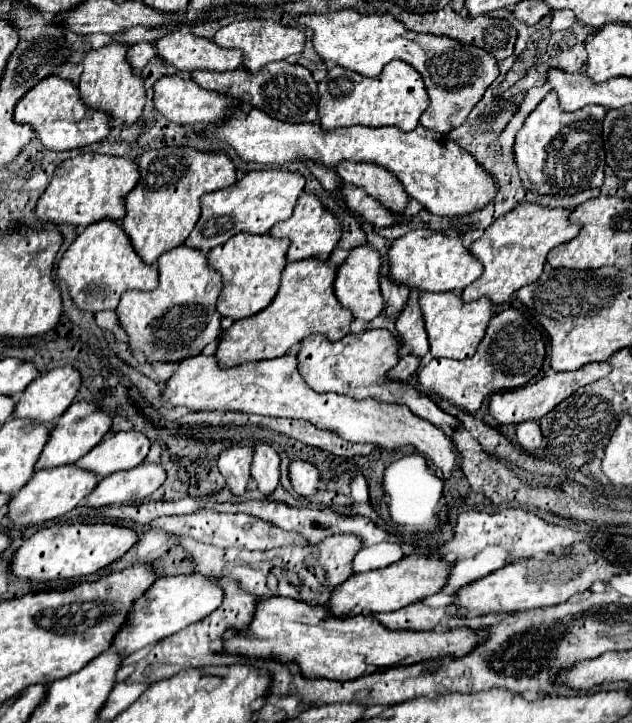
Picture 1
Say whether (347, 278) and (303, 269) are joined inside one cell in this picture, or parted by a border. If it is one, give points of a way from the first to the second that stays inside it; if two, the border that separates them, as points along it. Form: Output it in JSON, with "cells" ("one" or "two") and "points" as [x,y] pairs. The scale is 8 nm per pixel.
{"cells":"two","points":[[339,265],[337,276],[334,282],[334,292],[336,298],[340,301],[340,304],[342,304],[344,308],[349,308],[352,311],[354,319]]}

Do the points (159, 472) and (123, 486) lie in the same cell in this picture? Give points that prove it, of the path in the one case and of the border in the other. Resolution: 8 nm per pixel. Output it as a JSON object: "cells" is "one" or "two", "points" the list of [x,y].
{"cells":"one","points":[[141,476]]}

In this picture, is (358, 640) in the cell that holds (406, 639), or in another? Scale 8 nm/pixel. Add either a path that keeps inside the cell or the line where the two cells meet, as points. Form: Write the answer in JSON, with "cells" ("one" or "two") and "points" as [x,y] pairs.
{"cells":"one","points":[[381,637]]}

